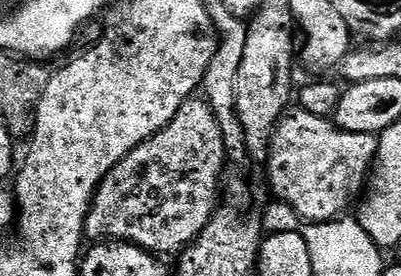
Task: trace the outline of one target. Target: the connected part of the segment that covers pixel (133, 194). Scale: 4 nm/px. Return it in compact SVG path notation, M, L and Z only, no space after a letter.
M202 97L185 100L165 130L133 149L133 153L125 156L103 179L87 214L86 238L131 243L156 257L178 256L194 243L219 210L219 186L223 183L223 166L228 163L221 125L217 125L211 106Z

